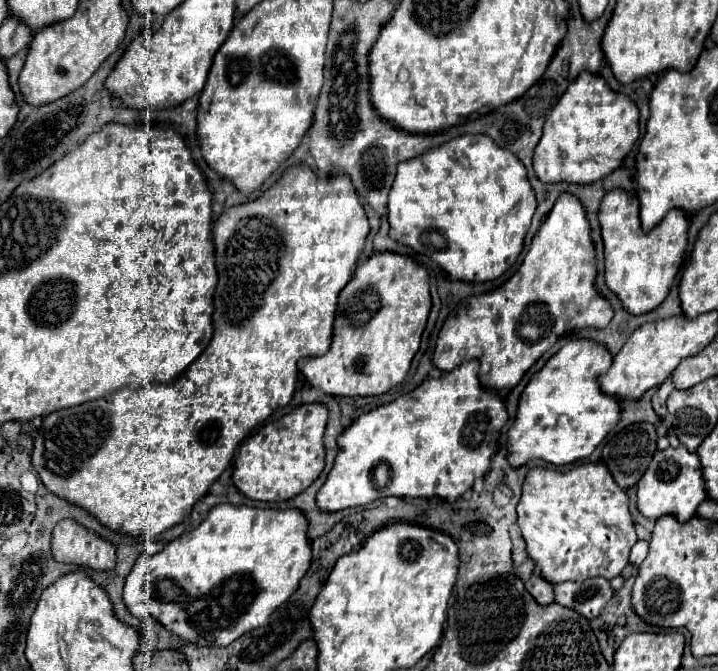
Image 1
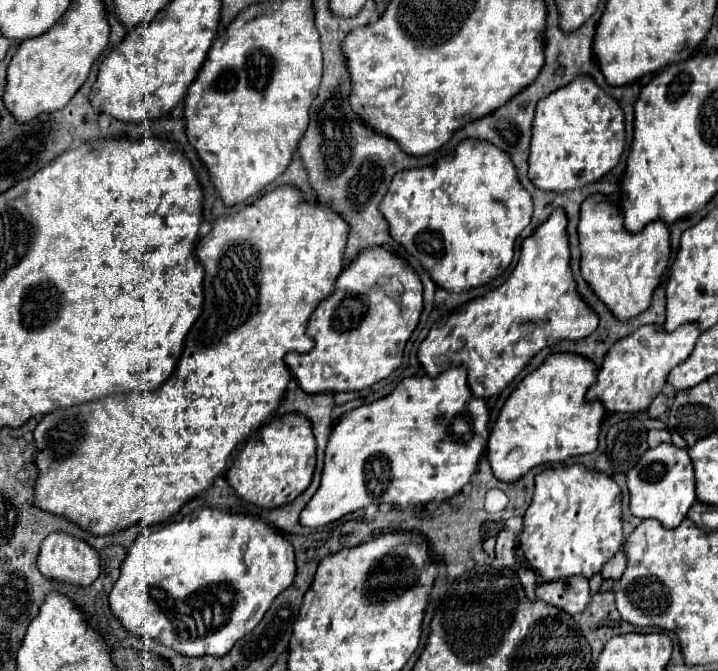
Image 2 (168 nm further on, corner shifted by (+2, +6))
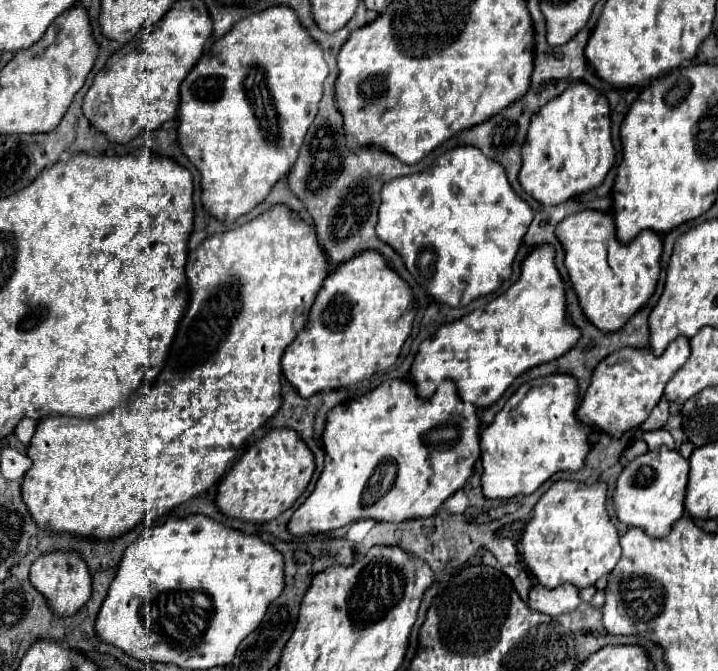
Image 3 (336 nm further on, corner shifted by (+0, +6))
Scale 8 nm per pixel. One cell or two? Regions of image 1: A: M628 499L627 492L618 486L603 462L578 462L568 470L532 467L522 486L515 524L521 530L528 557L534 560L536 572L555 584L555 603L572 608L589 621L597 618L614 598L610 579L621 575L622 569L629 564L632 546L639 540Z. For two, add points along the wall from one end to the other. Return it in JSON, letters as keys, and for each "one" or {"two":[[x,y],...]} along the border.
{"A":{"two":[[609,580],[600,576],[594,576],[579,581],[567,580],[555,585]]}}

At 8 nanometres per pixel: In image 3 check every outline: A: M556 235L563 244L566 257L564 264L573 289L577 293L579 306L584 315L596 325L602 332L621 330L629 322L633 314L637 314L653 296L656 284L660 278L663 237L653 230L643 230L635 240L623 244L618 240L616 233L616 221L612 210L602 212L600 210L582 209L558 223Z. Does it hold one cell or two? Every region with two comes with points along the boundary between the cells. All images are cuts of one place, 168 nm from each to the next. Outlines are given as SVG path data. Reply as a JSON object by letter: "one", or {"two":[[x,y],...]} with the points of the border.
{"A":"one"}

